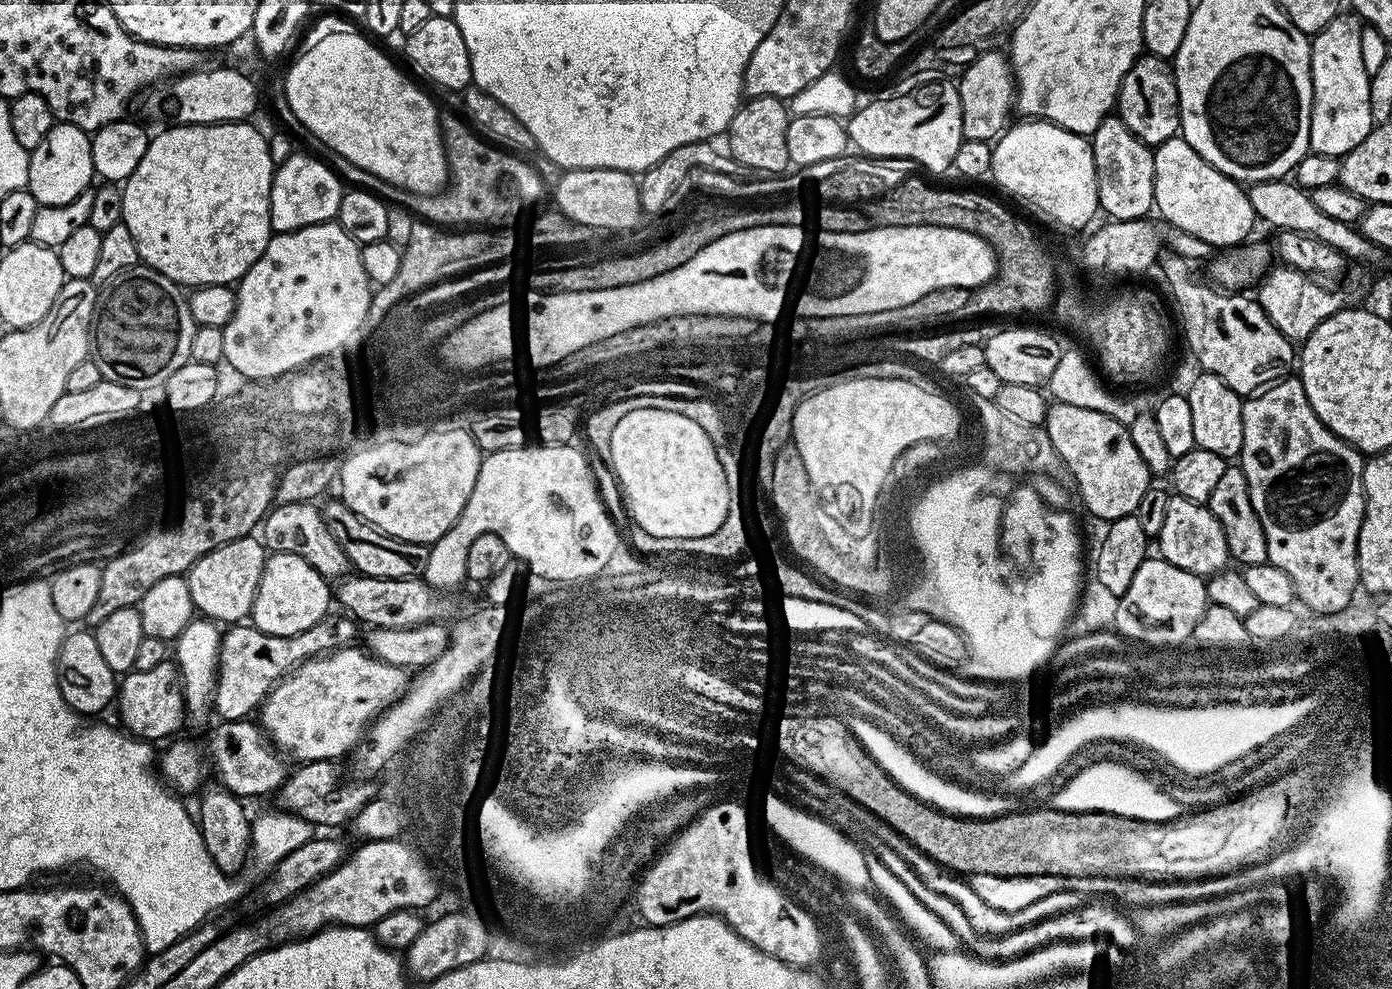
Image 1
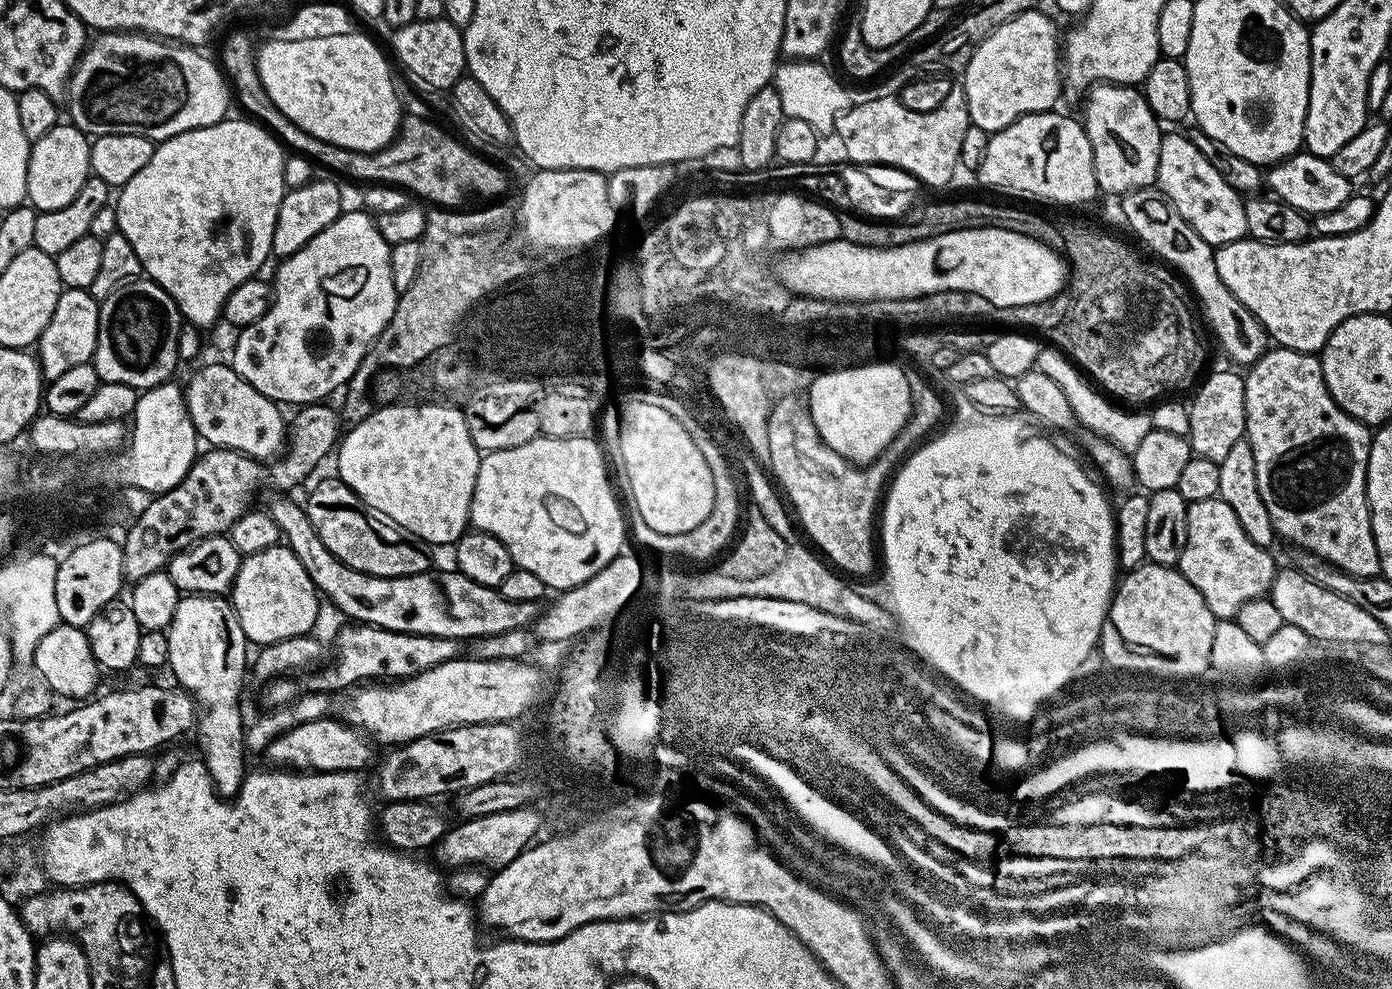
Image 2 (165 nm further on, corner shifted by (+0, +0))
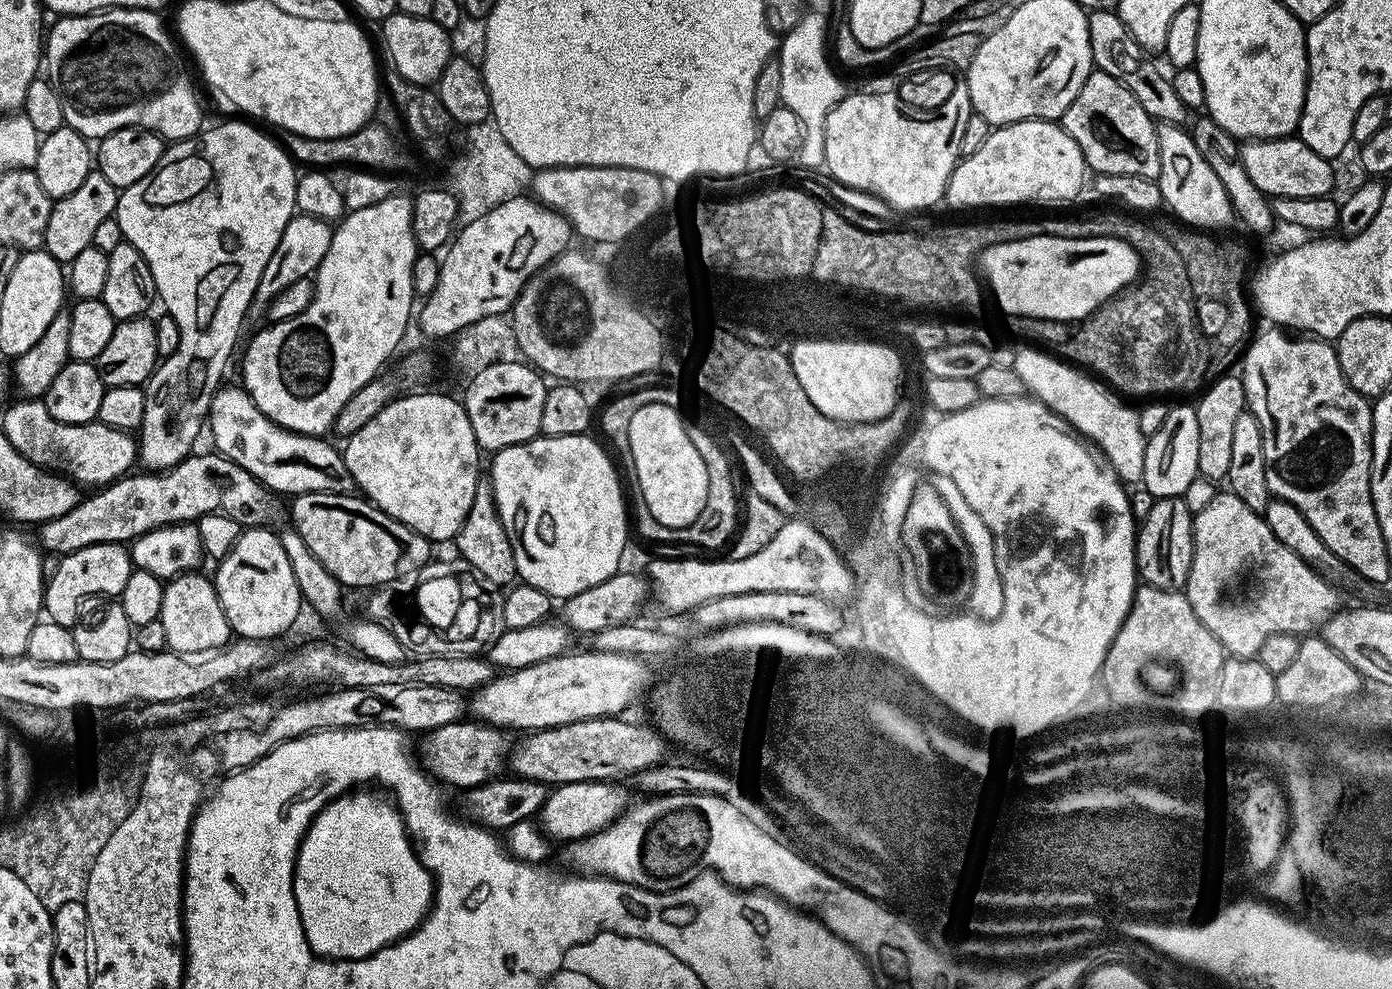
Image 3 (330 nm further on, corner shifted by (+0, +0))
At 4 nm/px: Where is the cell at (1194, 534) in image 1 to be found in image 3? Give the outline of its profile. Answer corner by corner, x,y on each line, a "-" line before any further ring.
1221,491
1214,502
1206,506
1206,510
1195,513
1192,522
1192,565
1186,595
1202,626
1206,626
1206,630
1218,638
1229,657
1259,657
1262,642
1273,634
1315,633
1341,607
1335,587
1337,585
1331,579
1318,574
1315,568
1298,558
1294,550
1286,550
1286,546
1282,546
1282,542
1270,534
1270,526
1266,526
1263,515
1250,510
1250,506
1246,506
1246,502
1242,502
1242,498
1235,496
1232,491

